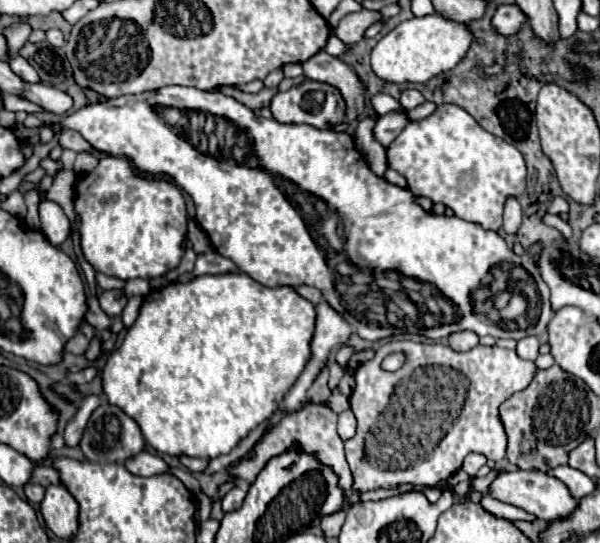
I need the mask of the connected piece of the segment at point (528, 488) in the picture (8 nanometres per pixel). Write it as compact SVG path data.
M513 471L513 473L501 473L493 485L491 485L491 497L503 501L503 503L511 503L515 507L525 509L527 513L533 513L537 519L543 519L547 523L569 517L575 509L577 509L577 499L571 495L571 491L567 489L567 485L563 481L559 481L557 477L551 477L543 471Z

